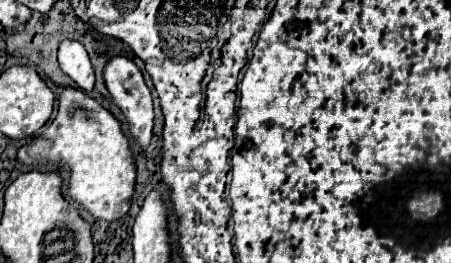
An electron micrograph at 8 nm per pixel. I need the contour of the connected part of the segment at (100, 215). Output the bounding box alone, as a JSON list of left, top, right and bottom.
[18,87,136,221]

